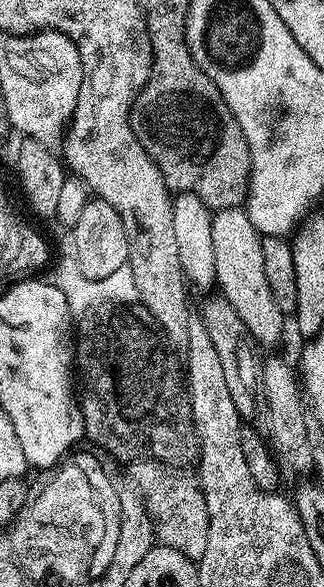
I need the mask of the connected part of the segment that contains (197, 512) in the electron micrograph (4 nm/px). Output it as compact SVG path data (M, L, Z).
M130 461L126 469L151 517L155 540L199 562L200 556L206 551L206 539L210 535L210 519L199 476L192 474L191 477L191 472L169 469L160 461Z

